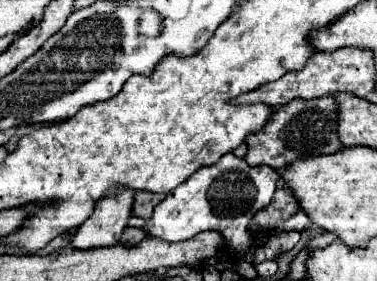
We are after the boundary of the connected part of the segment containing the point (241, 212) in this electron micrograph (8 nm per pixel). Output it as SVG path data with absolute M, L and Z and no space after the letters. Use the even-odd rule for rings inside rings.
M225 154L217 164L197 170L187 182L177 186L155 206L153 216L143 226L145 234L157 236L165 242L189 240L199 232L215 230L227 238L229 248L235 254L243 254L245 262L253 262L253 238L247 232L247 224L269 202L279 184L279 172L269 166L249 166L243 158Z

